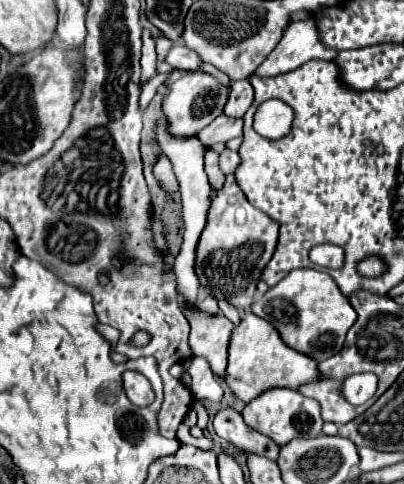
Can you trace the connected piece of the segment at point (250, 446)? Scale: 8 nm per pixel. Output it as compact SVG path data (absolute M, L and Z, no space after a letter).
M221 409L213 417L213 427L219 437L227 439L229 443L233 443L237 449L241 449L245 453L261 455L271 461L279 459L279 445L273 443L269 437L249 429L245 425L243 417L233 409Z

